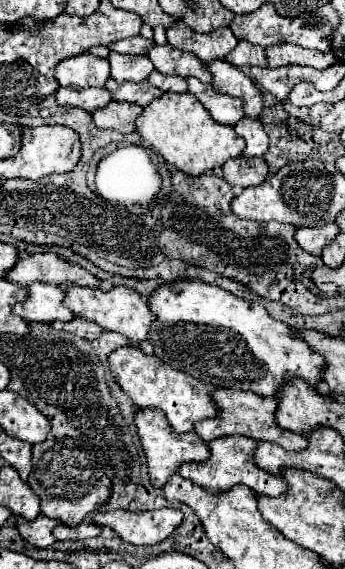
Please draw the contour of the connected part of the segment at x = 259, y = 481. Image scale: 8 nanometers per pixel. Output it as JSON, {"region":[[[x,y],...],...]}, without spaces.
{"region":[[[224,437],[220,441],[210,441],[208,447],[210,447],[212,457],[206,463],[184,463],[178,469],[178,473],[182,477],[186,477],[192,483],[200,485],[208,493],[218,495],[218,493],[224,493],[224,491],[232,489],[234,485],[246,485],[252,491],[256,491],[258,495],[262,493],[262,495],[268,495],[268,497],[278,497],[278,495],[288,491],[288,485],[282,477],[270,475],[254,463],[252,455],[256,451],[256,441],[252,441],[248,437]]]}

